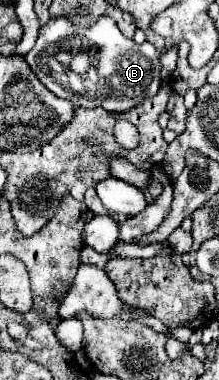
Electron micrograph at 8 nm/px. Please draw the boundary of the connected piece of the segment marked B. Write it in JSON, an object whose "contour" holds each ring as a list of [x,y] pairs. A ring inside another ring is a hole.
{"contour":[[[64,17],[50,19],[40,27],[38,41],[26,57],[28,67],[48,91],[84,109],[96,109],[102,105],[110,113],[124,113],[140,105],[144,99],[154,97],[160,89],[160,61],[154,45],[138,45],[134,39],[124,37],[110,17],[100,17],[90,29],[76,27]],[[60,35],[78,35],[82,43],[88,41],[88,49],[72,55],[70,63],[62,65],[56,61],[56,43],[60,45]]]}

